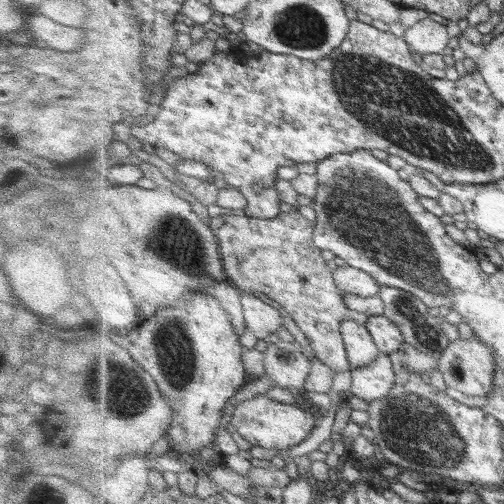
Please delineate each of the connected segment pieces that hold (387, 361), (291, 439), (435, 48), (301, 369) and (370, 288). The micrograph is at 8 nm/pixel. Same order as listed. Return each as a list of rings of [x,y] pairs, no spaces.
[[[380,354],[376,362],[364,368],[353,369],[353,396],[372,403],[382,398],[390,398],[392,388],[396,386],[397,374],[391,355]]]
[[[256,395],[251,399],[242,401],[231,410],[231,422],[235,426],[236,432],[248,440],[253,446],[264,448],[275,448],[289,451],[292,446],[302,444],[308,436],[311,436],[319,423],[317,415],[308,412],[300,405],[283,404],[268,398],[268,395]]]
[[[429,17],[407,29],[404,37],[410,43],[411,49],[420,55],[444,55],[444,50],[450,47],[452,40],[448,25],[440,24]]]
[[[270,340],[268,344],[268,348],[266,353],[266,360],[265,360],[265,365],[266,365],[266,374],[264,376],[268,376],[268,378],[272,378],[273,380],[276,381],[275,386],[280,386],[282,388],[288,389],[288,388],[297,388],[298,390],[300,389],[305,389],[308,377],[310,376],[310,373],[312,372],[313,368],[313,360],[310,360],[304,352],[302,352],[301,346],[296,343],[292,342],[287,342],[287,341],[282,341],[282,340]]]
[[[352,266],[340,267],[333,272],[335,280],[345,295],[358,294],[364,297],[379,295],[383,284],[367,271]]]

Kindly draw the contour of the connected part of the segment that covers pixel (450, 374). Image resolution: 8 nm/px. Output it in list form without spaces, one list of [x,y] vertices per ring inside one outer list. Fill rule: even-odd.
[[[478,336],[472,337],[470,340],[458,338],[450,343],[442,358],[439,359],[439,370],[443,373],[448,387],[455,388],[470,398],[488,399],[495,389],[495,350]]]

